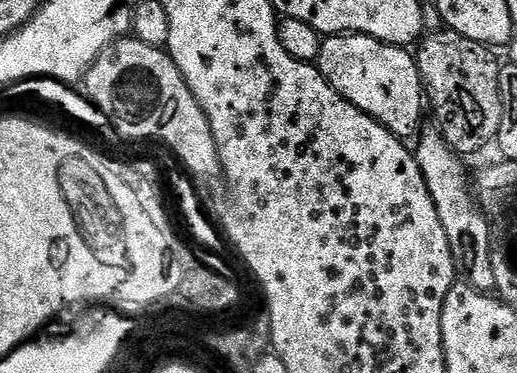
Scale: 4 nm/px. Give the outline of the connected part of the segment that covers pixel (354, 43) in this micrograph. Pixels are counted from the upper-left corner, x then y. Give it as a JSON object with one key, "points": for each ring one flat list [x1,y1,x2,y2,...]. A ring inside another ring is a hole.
{"points":[[359,33,330,35,323,40,316,68,324,75,324,79,348,103,352,103,360,111,364,111,374,121,379,121,385,129,397,137,410,139,414,132,419,132,418,124,424,113,424,86,422,76,418,73,418,62,409,48,401,45,389,45]]}

